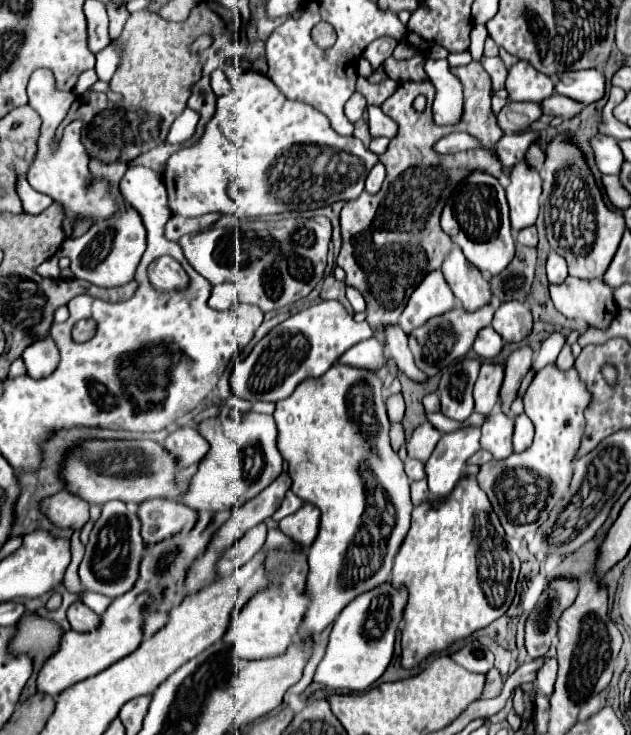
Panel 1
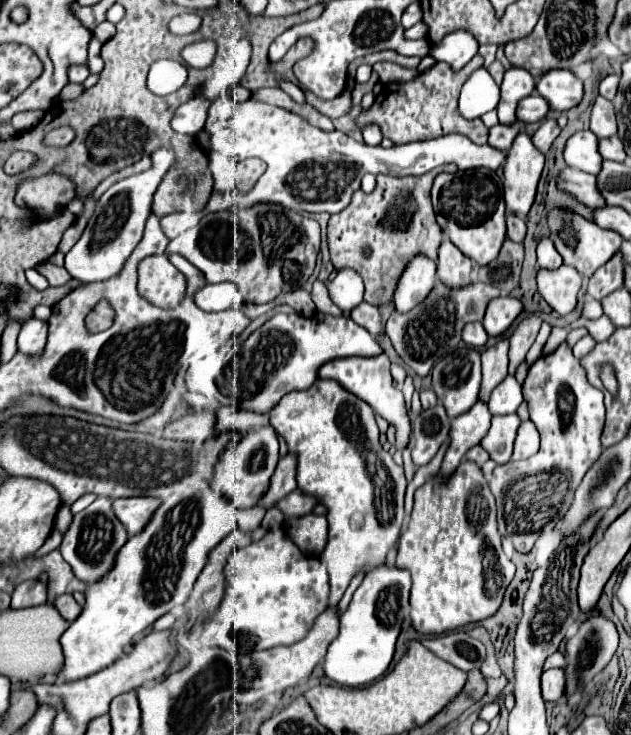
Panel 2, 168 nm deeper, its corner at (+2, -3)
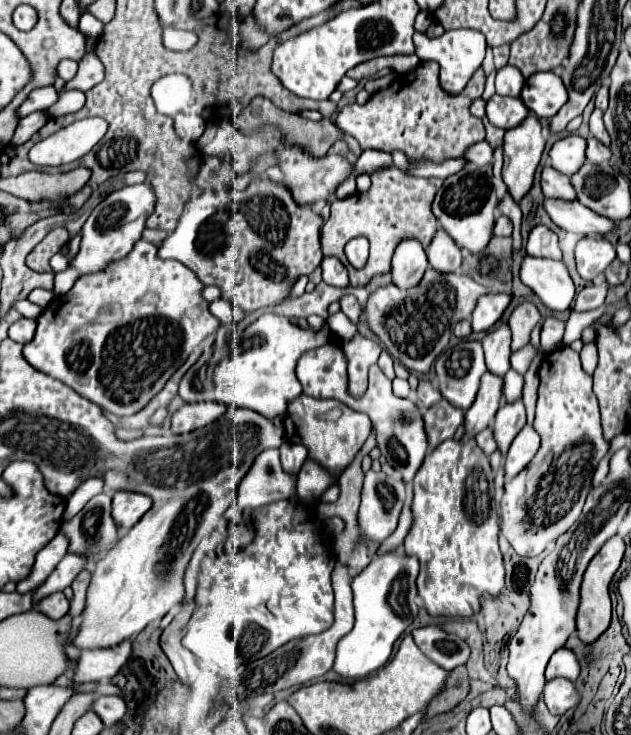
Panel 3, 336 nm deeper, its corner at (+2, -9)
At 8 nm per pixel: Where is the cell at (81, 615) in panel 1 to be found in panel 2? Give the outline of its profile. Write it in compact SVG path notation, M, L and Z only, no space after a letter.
M68 593L58 595L58 597L54 599L54 607L58 609L58 613L60 613L66 621L74 621L74 619L78 617L78 609L80 609L80 605L76 603L76 599L74 599L72 595L68 595Z

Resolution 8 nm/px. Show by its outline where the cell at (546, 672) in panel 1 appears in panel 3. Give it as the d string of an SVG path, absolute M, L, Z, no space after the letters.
M562 677L546 681L544 701L552 715L564 715L568 709L572 709L578 703L574 683L568 679L562 679Z

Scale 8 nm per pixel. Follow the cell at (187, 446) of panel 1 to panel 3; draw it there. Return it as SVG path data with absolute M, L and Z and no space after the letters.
M184 403L174 415L172 415L172 427L170 431L174 435L190 433L194 429L202 429L210 425L212 421L220 419L226 411L226 405L216 405L216 403Z

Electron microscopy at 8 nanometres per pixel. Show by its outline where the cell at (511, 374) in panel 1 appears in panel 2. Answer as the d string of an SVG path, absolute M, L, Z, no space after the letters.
M528 315L526 319L522 319L518 323L518 327L514 329L514 333L510 335L510 373L514 375L516 367L520 365L520 361L524 361L528 349L532 347L536 335L538 335L538 329L540 329L540 315Z

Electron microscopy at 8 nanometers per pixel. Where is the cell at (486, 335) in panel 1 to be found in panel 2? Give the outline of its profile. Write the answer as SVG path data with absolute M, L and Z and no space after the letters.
M474 321L474 323L466 323L466 325L464 325L464 329L462 329L462 339L464 339L466 345L480 349L480 347L486 345L488 335L486 335L482 323L480 323L480 321Z

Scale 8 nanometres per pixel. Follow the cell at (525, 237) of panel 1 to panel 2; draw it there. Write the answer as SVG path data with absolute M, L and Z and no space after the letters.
M506 213L506 235L514 241L522 241L524 235L526 235L526 223L522 217L518 215L512 215L512 213Z

